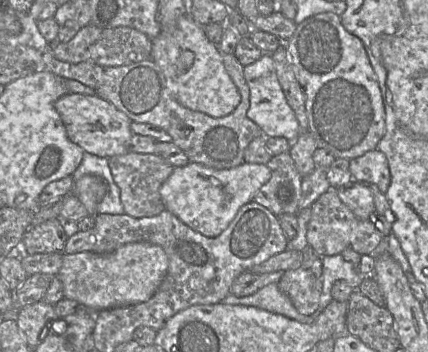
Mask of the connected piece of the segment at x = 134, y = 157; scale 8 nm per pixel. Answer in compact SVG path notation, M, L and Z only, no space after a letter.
M128 152L108 158L112 177L120 189L120 199L125 214L134 218L153 217L165 210L160 187L168 179L174 167L157 154Z

